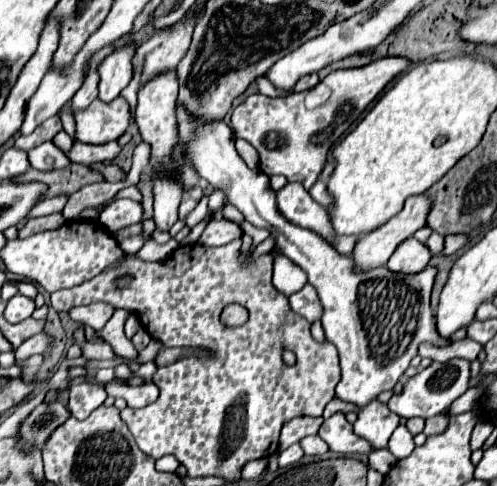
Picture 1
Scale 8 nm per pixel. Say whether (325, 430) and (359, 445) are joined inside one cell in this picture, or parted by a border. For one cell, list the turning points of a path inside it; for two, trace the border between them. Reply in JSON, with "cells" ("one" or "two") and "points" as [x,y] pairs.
{"cells":"one","points":[[355,448]]}

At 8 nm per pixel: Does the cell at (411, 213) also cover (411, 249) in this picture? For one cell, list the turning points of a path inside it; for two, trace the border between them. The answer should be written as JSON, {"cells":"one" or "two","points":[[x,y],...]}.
{"cells":"two","points":[[387,265],[390,256],[392,256],[392,254],[396,251],[396,248],[401,243],[403,243],[404,240],[413,237]]}

